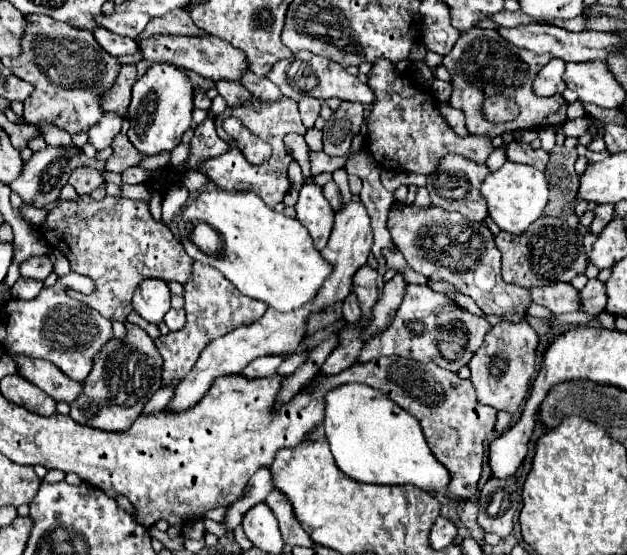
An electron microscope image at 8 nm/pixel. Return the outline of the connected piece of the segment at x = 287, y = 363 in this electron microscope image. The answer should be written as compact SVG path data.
M299 352L299 354L289 356L287 360L281 362L281 368L277 368L275 374L279 374L279 376L289 376L289 374L293 374L293 372L307 360L307 356L309 356L309 352Z

